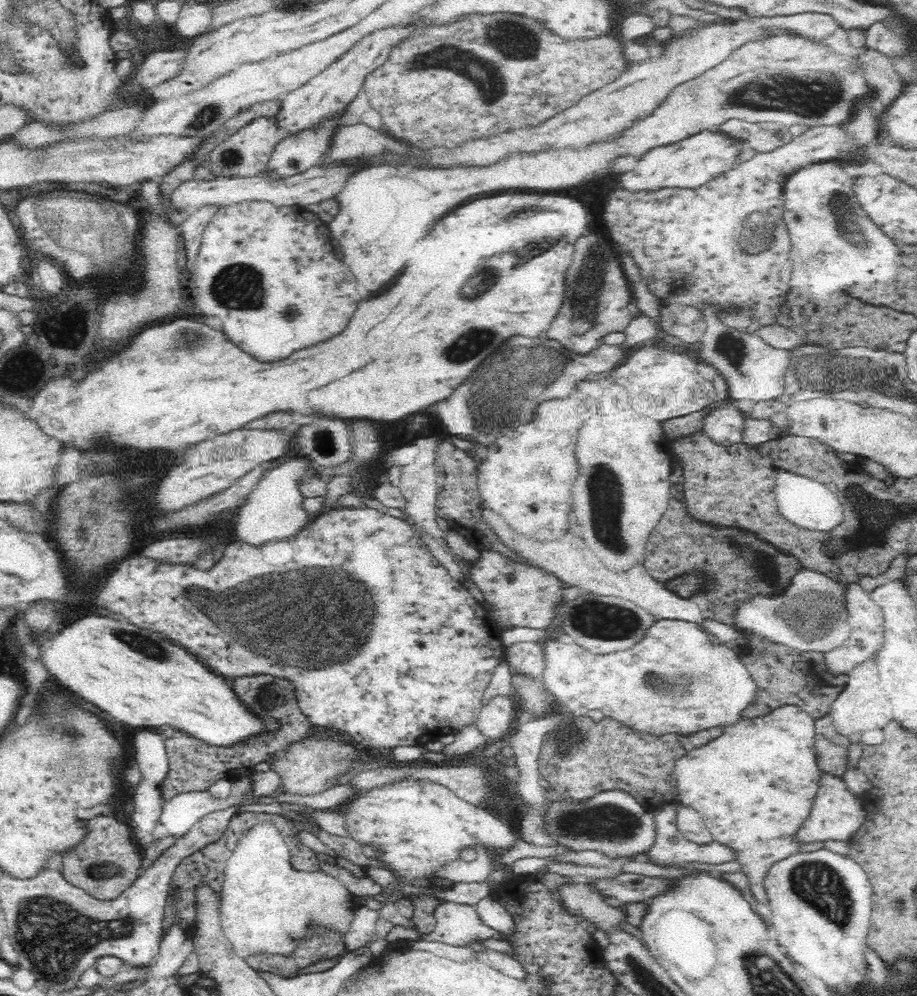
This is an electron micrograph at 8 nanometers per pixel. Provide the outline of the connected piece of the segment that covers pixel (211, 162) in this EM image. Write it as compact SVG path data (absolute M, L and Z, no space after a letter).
M259 114L233 132L224 142L208 150L208 168L220 177L260 177L265 175L275 148L286 137L275 115Z

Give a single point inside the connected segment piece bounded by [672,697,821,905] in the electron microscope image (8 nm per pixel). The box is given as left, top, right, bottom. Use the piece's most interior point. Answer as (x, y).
(728, 780)

